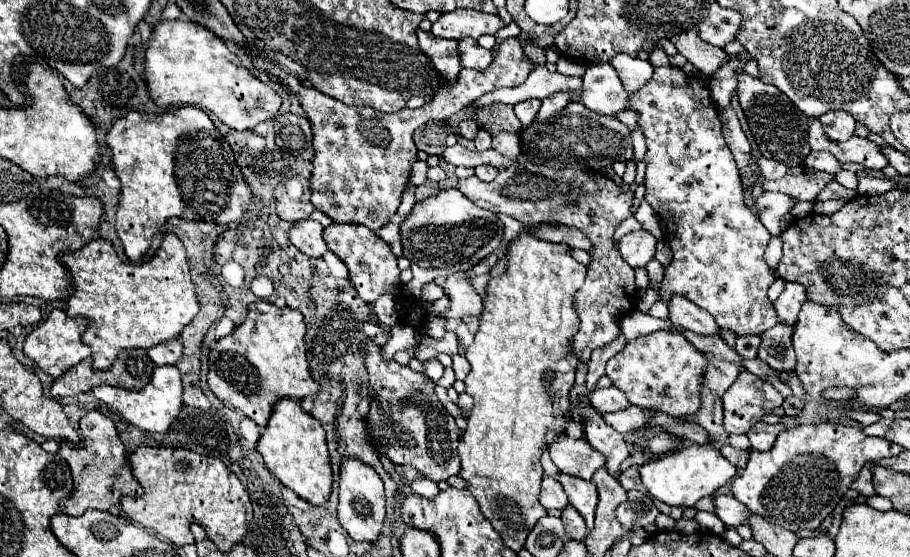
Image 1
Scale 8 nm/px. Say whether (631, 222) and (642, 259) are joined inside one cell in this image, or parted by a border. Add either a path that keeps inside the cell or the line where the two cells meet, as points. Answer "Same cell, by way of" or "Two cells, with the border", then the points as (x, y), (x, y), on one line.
Two cells, with the border (617, 244), (619, 240), (623, 238), (623, 236), (631, 234), (631, 232), (637, 232), (643, 229)

